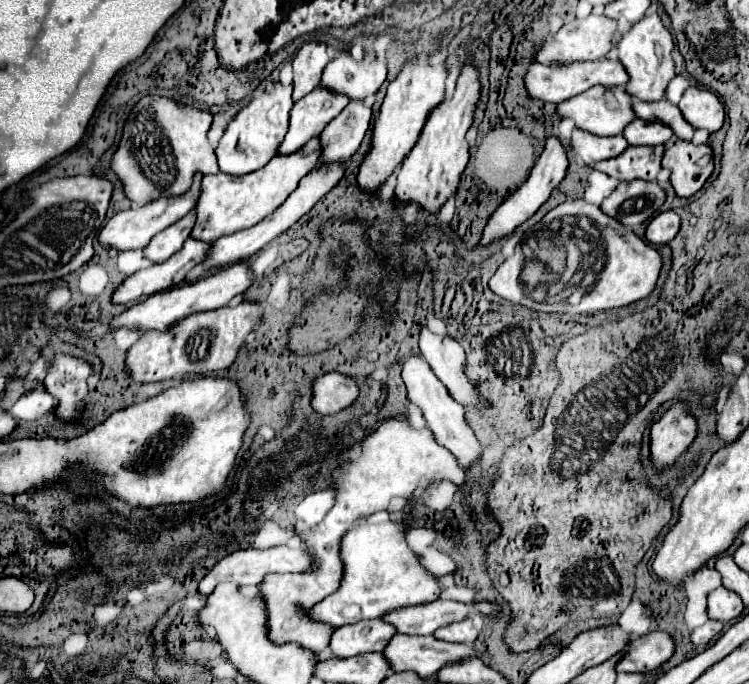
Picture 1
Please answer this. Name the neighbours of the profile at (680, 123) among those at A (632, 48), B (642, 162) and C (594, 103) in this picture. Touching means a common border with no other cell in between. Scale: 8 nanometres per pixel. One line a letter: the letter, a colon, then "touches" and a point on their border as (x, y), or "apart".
A: touches (649, 101)
B: apart
C: touches (634, 108)

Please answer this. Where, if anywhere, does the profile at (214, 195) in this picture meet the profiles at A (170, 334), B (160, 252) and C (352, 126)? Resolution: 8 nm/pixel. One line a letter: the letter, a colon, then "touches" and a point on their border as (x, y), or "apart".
A: apart
B: touches (195, 221)
C: touches (322, 147)

